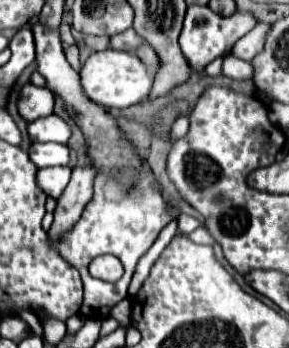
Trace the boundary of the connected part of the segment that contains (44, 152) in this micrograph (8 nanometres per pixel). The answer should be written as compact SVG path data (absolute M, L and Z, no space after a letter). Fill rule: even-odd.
M32 143L28 151L36 167L54 167L68 165L68 147L60 143Z

